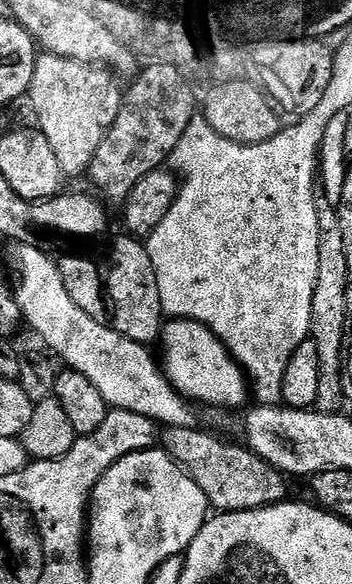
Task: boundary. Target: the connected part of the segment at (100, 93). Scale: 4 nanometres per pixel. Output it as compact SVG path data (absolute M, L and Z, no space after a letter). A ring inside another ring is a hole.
M48 54L38 55L27 104L33 107L36 127L47 138L59 161L62 177L84 177L95 158L95 150L103 146L103 138L107 138L123 99L122 85L117 85L116 79L118 77L104 66Z

